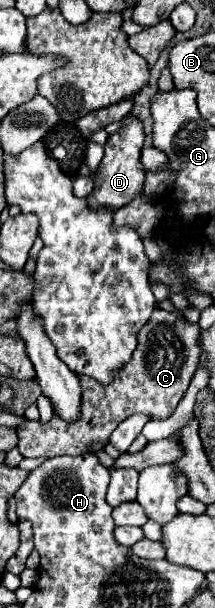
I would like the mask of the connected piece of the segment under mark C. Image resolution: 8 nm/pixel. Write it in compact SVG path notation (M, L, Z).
M155 307L151 319L141 327L139 337L137 337L137 347L129 359L129 363L125 363L113 377L111 383L101 385L99 381L95 381L93 377L87 375L79 375L81 381L81 415L77 421L73 423L65 423L61 421L61 417L57 413L53 413L51 421L43 423L41 419L33 421L33 419L25 419L19 427L17 427L17 437L19 437L19 451L23 457L55 457L55 455L83 455L83 453L91 453L91 447L97 443L107 443L109 435L113 433L113 429L127 419L129 415L135 413L145 413L155 421L167 419L175 407L179 405L181 397L185 395L189 381L197 369L197 357L199 357L199 349L197 349L197 333L199 333L199 323L189 323L181 311L165 311Z

